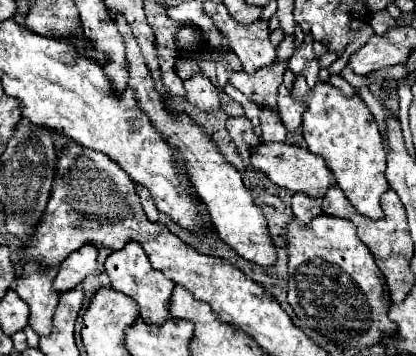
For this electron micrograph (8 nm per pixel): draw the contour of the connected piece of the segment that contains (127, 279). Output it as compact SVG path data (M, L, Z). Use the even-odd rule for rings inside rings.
M130 241L120 251L110 253L104 261L104 269L106 269L106 275L110 277L112 289L126 293L128 297L132 297L138 303L140 317L144 321L150 321L152 325L160 325L164 319L170 317L170 313L166 313L166 301L170 301L170 293L174 289L174 283L168 281L160 271L152 269L144 249L138 243Z

